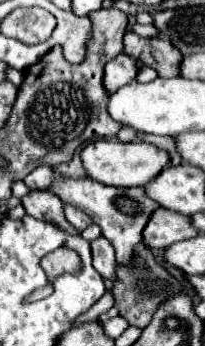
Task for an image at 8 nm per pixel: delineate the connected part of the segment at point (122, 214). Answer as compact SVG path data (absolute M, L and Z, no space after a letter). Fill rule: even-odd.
M41 165L39 169L31 171L23 183L29 189L51 189L63 203L69 203L77 209L81 209L83 213L87 213L99 227L103 237L107 237L111 241L111 245L115 247L117 253L117 261L119 263L129 263L127 257L131 257L131 249L135 249L135 245L141 241L141 233L147 225L147 221L151 219L153 211L159 207L151 197L147 197L145 187L109 187L103 185L99 181L93 181L91 177L87 177L87 181L59 181L59 185L55 185L53 181L55 171L49 165ZM125 195L127 195L127 203L125 203Z

